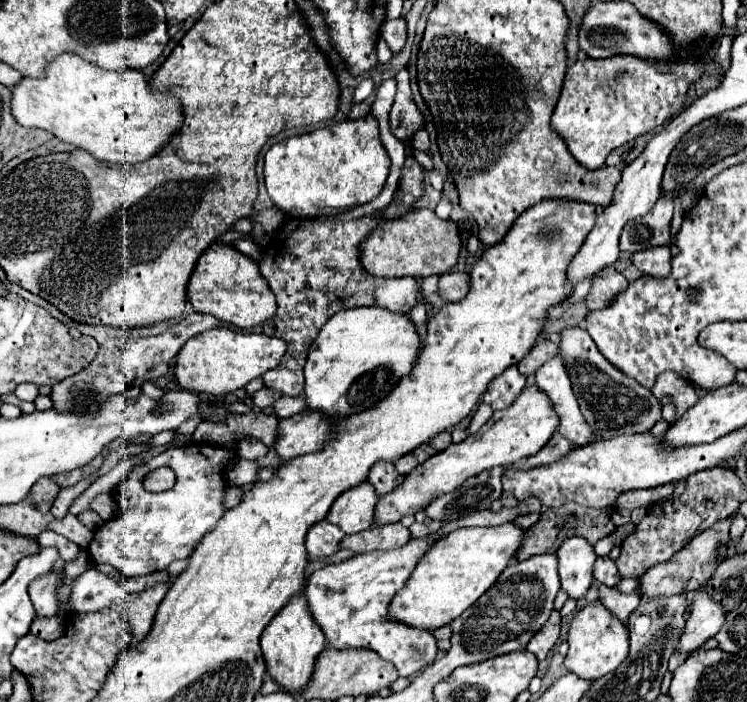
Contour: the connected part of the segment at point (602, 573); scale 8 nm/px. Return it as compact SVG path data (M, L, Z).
M599 557L599 559L597 559L595 569L593 569L593 577L595 577L599 583L611 587L611 589L621 581L621 573L619 573L619 569L615 567L615 563L613 563L609 557Z

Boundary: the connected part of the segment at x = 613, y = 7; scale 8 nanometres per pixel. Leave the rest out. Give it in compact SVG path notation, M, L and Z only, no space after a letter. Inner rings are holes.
M601 1L593 5L583 17L583 23L579 29L579 47L591 59L631 53L643 59L669 61L675 51L675 47L671 45L671 39L653 21L647 21L631 3L625 3L625 1Z

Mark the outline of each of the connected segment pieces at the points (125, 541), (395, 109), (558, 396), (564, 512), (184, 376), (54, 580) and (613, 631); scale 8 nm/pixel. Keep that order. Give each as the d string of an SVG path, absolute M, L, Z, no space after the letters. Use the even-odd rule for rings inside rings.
M191 443L187 447L167 449L149 459L143 467L133 469L119 487L121 495L117 495L117 499L121 503L121 515L97 529L93 541L89 543L93 561L97 565L109 563L117 567L125 577L139 577L163 571L175 559L189 557L201 537L223 517L223 495L227 489L223 475L227 471L229 459L233 457L233 445L217 447ZM163 465L175 471L175 487L163 493L145 491L143 479L147 477L147 473Z
M407 69L399 71L395 75L395 79L397 79L397 95L395 95L395 103L389 113L389 127L391 127L391 133L399 141L403 141L407 145L407 149L411 149L411 139L413 139L415 131L425 127L425 117L413 101Z
M561 357L549 359L541 369L535 373L537 387L545 391L561 419L559 433L569 437L575 445L587 445L593 443L593 431L589 429L581 411L577 397L573 394L569 373L565 369L565 363Z
M567 503L563 507L553 507L553 509L543 511L539 521L531 529L525 531L525 541L517 553L517 561L523 561L533 555L541 555L541 553L557 553L557 549L561 547L561 541L565 541L569 537L585 537L591 545L595 545L599 539L603 539L615 531L611 513L613 513L611 507L609 509L589 509L589 507L575 505L575 503Z
M209 329L191 337L175 357L175 377L181 389L201 393L207 397L225 397L235 389L245 387L249 381L259 379L269 369L275 369L285 355L285 341L265 333L243 333L231 329Z
M49 573L47 577L39 577L29 587L29 595L33 601L33 607L39 617L53 617L57 611L57 597L55 589L63 581L63 573Z
M597 599L579 609L571 617L567 643L569 643L569 653L565 657L567 669L583 679L599 679L617 669L617 665L621 665L621 661L627 657L629 633L627 625L617 617L613 617L613 613L609 613L605 605L601 605L601 601Z

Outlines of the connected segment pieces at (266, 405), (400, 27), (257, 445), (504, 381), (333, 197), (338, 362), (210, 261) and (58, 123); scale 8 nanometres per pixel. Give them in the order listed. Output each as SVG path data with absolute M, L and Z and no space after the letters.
M261 387L259 391L255 391L255 393L251 395L251 401L253 401L253 405L255 405L257 409L269 411L269 409L273 407L273 403L275 403L279 397L281 397L281 393L273 393L271 389Z
M399 17L395 21L385 21L385 25L381 25L381 37L389 45L391 53L397 55L407 41L407 25L405 25L403 17Z
M257 439L241 441L241 445L237 445L237 455L243 457L243 459L257 459L257 457L261 457L265 453L267 453L267 447Z
M513 365L489 383L489 389L483 395L483 401L495 411L497 409L507 409L519 397L523 387L525 387L525 377Z
M373 115L355 119L355 121L341 121L331 127L321 127L305 135L297 135L275 143L265 153L265 187L273 201L273 205L289 217L321 217L333 209L353 209L357 205L369 203L375 199L389 175L389 155L379 139L379 123Z
M373 307L339 311L323 325L307 355L303 391L307 411L343 419L369 409L411 371L419 349L417 329L407 315Z
M221 241L209 245L209 249L205 249L199 257L187 285L187 297L197 313L213 315L239 329L263 325L269 317L273 317L273 313L277 313L275 297L265 277L261 275L259 265L251 257L237 251L233 245Z
M63 53L47 65L45 79L21 79L13 89L11 113L23 127L39 127L51 131L65 143L89 151L95 159L107 163L141 163L157 155L181 129L185 117L181 101L171 93L157 91L151 87L149 77L141 69L105 71L75 53Z

